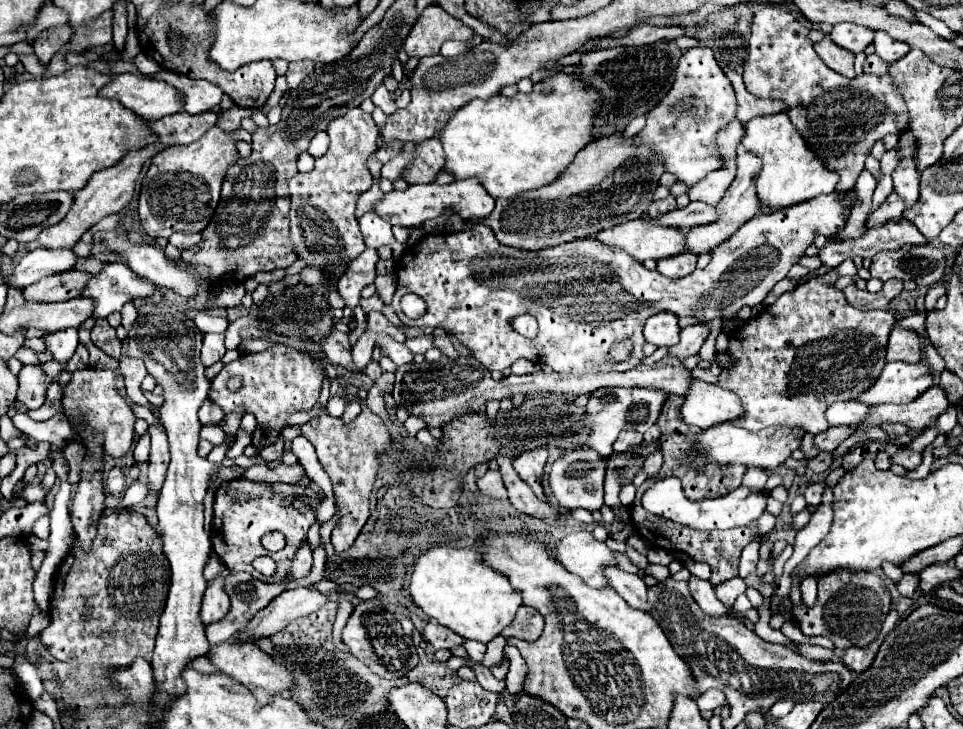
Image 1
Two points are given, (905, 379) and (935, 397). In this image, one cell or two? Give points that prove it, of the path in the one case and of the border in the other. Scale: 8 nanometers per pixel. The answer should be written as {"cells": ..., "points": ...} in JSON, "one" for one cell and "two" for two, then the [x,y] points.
{"cells":"two","points":[[871,407],[887,403],[906,405],[937,384]]}

